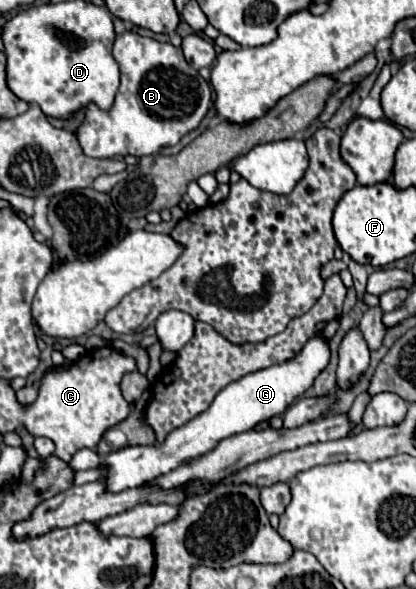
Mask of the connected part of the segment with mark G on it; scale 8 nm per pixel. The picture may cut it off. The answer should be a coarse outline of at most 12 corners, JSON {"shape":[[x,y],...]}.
{"shape":[[322,332],[228,384],[162,444],[110,452],[110,492],[136,488],[282,414],[330,362]]}

